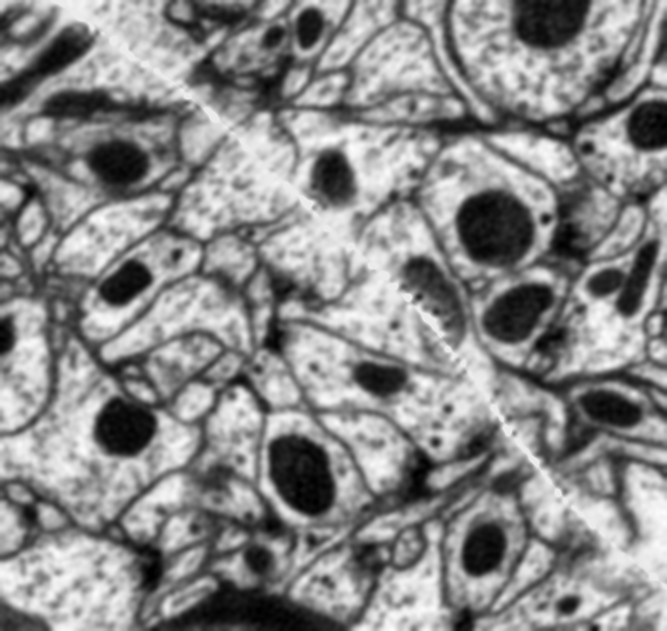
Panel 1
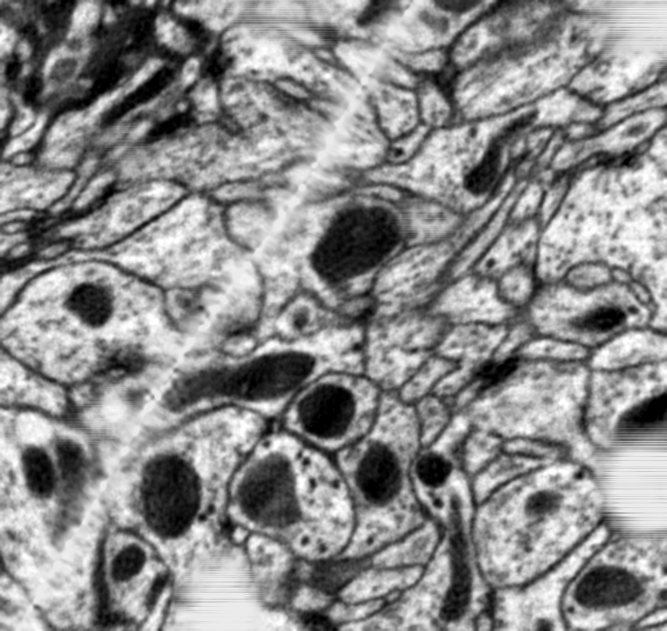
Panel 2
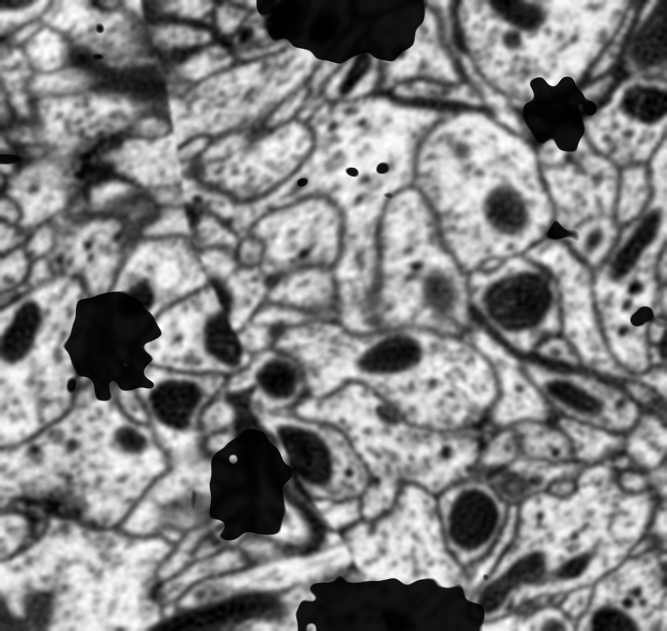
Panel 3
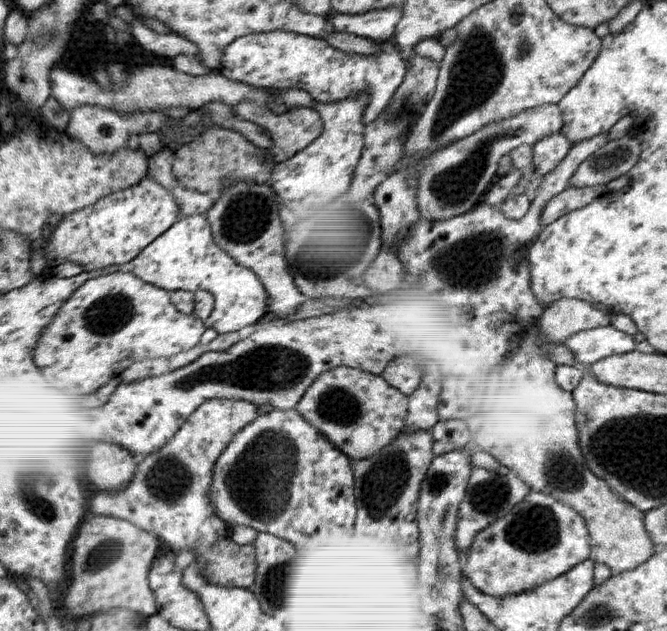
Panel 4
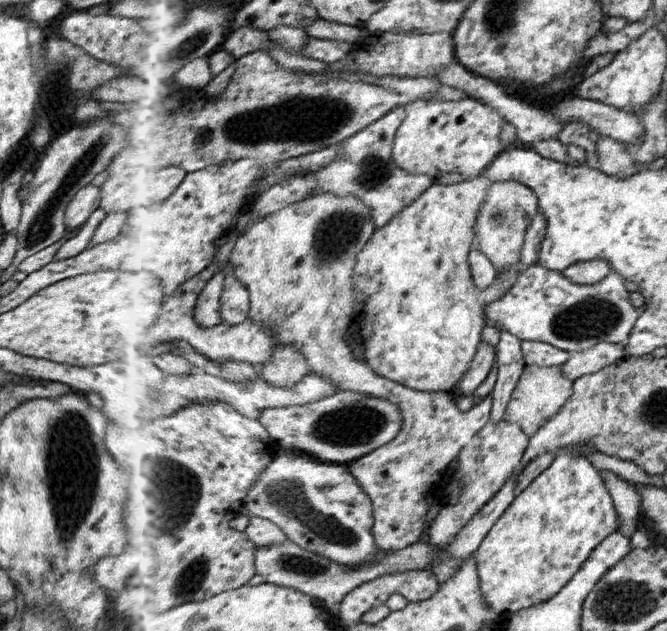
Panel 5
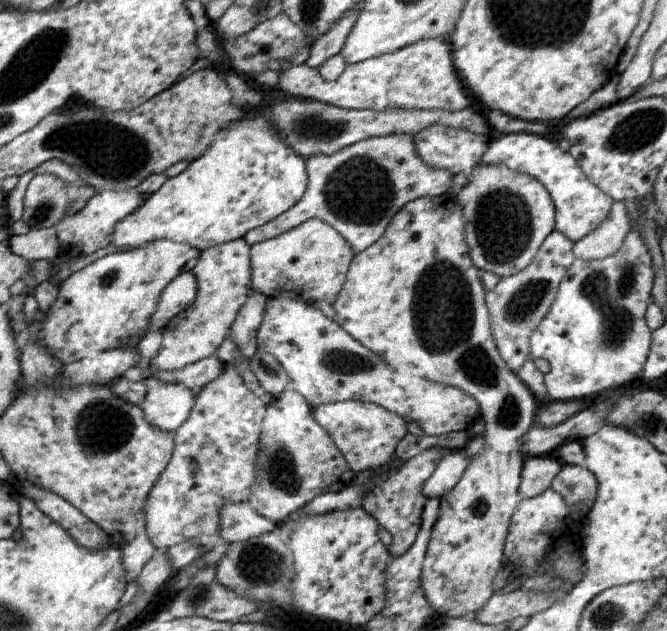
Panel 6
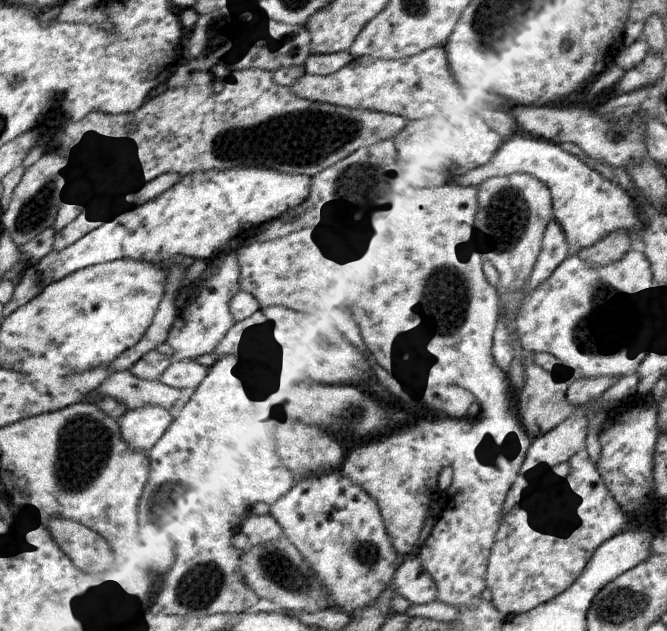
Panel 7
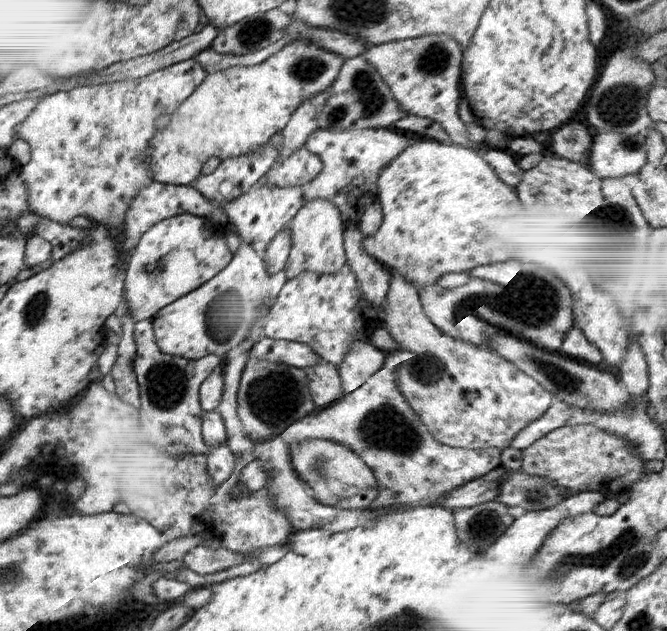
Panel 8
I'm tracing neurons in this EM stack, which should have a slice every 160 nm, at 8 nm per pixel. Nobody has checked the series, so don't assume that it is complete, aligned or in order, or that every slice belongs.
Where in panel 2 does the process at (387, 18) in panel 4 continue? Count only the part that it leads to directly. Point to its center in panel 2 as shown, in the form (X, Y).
(353, 55)

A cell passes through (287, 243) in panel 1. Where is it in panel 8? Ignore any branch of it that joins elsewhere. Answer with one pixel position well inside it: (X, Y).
(317, 237)

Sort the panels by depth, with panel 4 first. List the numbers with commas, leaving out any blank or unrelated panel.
4, 2, 5, 7, 6, 1, 3, 8

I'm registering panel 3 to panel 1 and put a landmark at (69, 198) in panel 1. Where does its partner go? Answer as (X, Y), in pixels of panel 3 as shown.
(80, 202)

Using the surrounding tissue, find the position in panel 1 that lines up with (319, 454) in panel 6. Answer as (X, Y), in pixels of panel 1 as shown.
(326, 458)

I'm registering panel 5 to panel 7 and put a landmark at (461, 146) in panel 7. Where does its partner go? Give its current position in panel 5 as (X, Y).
(461, 143)

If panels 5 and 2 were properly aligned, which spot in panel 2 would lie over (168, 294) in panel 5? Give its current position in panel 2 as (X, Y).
(167, 299)

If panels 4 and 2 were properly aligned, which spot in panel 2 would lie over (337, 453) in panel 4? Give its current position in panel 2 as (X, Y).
(323, 456)

